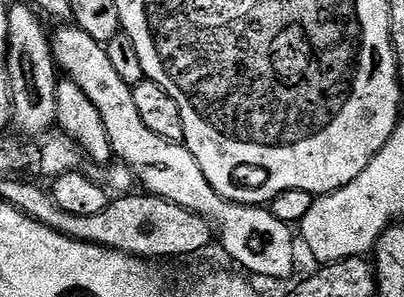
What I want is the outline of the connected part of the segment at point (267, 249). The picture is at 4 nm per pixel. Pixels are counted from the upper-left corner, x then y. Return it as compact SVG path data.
M74 23L61 24L57 29L60 30L51 34L57 70L67 80L78 83L78 87L90 95L90 103L98 107L106 135L110 135L115 160L127 165L133 178L139 184L141 181L145 185L141 186L151 196L201 213L219 232L221 229L224 232L224 249L241 265L241 270L249 269L244 271L257 273L260 277L273 277L276 281L290 276L296 269L296 245L292 242L293 230L289 225L279 221L271 208L235 205L218 195L218 191L210 187L210 179L202 175L202 167L198 167L198 159L190 155L187 145L162 139L162 135L154 135L154 131L142 123L138 106L134 104L133 86L122 83L118 71L114 71L114 66L110 64L107 48L90 39L90 35Z

